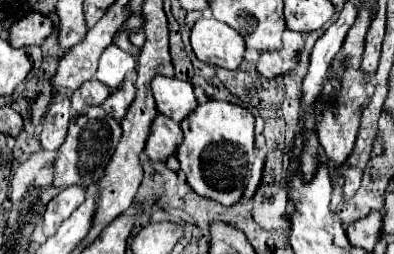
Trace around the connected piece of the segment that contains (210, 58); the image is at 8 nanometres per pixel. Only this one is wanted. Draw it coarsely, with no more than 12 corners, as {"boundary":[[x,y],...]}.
{"boundary":[[212,16],[194,24],[196,58],[236,70],[244,60],[242,36]]}

